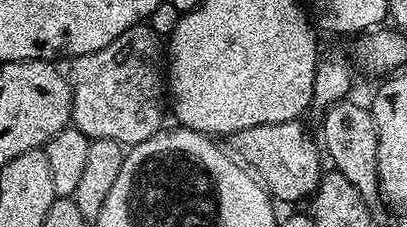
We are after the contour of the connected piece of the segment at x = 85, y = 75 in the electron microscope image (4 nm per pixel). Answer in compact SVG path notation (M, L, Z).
M143 22L124 30L120 38L108 42L104 50L92 50L92 54L75 56L69 61L70 93L73 127L80 129L90 141L111 140L123 146L133 146L163 131L162 115L168 112L168 88L164 83L164 44L153 32L149 23Z

